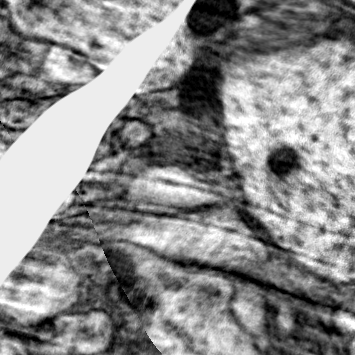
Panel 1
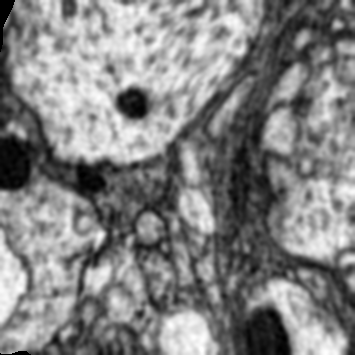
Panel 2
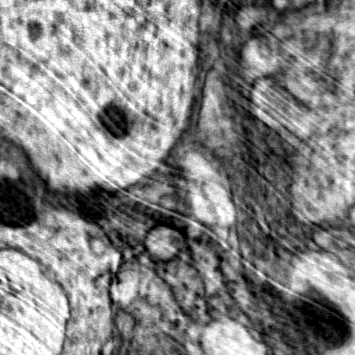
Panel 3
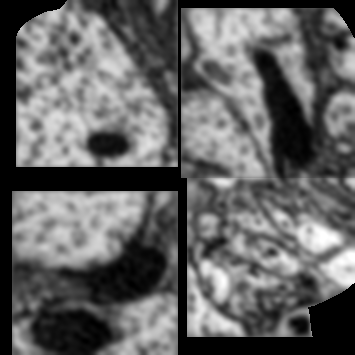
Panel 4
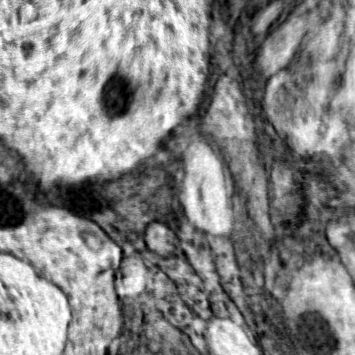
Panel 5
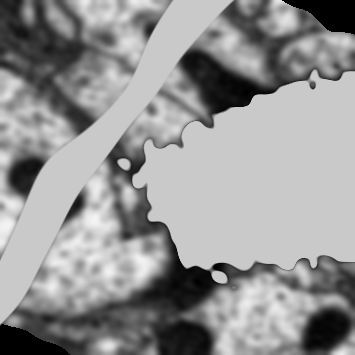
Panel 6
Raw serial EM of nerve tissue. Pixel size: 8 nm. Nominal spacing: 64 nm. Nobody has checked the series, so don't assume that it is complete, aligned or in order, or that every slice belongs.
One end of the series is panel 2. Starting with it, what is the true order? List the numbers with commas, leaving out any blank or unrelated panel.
2, 3, 5, 1, 4, 6

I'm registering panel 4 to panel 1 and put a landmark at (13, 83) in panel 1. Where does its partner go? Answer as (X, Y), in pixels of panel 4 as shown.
(266, 286)

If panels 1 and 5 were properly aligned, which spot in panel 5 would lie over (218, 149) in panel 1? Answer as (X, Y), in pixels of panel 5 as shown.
(137, 172)

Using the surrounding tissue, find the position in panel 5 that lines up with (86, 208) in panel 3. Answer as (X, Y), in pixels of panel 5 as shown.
(78, 204)

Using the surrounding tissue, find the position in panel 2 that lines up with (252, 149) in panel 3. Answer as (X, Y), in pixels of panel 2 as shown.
(246, 172)

